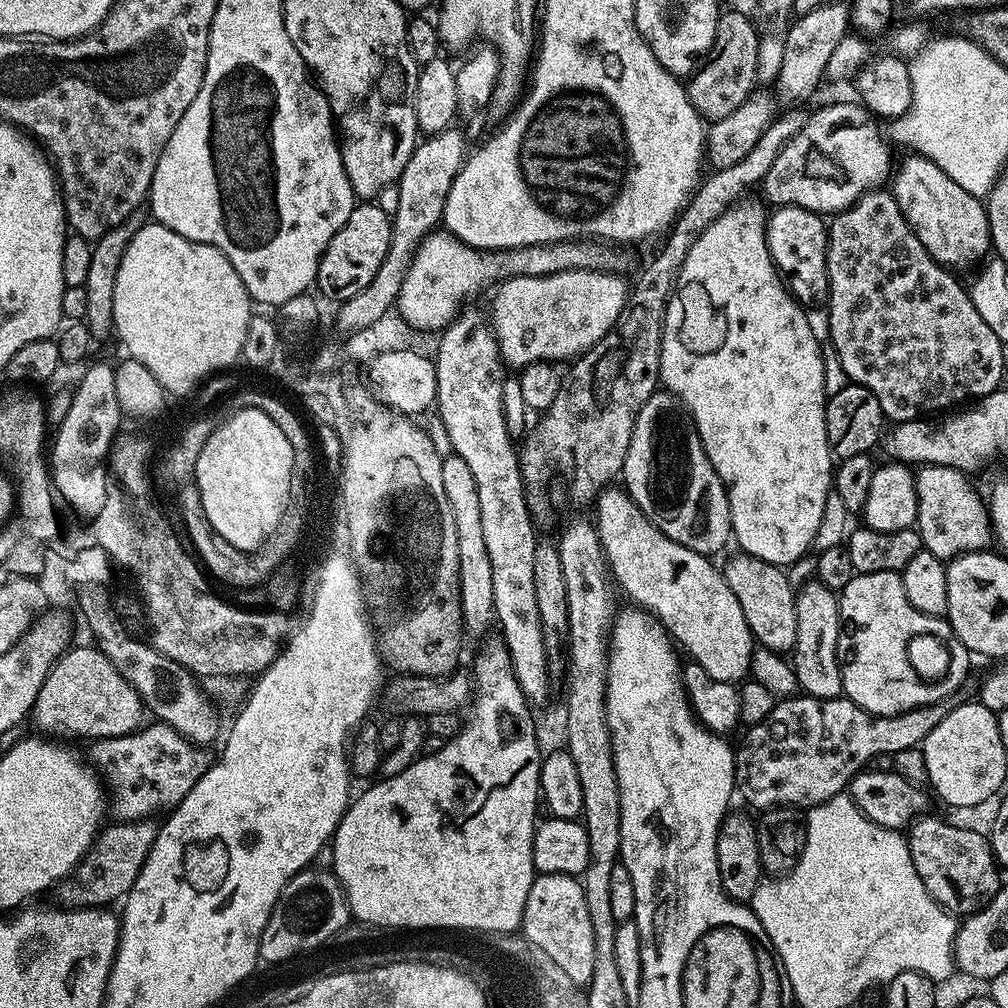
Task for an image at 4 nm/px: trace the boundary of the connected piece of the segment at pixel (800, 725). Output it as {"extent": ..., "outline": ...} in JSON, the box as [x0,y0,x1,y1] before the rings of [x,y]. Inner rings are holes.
{"extent":[735,696,904,810],"outline":[[[792,696],[788,699],[781,699],[772,707],[770,714],[766,714],[766,718],[762,718],[762,722],[751,725],[747,729],[748,732],[741,742],[740,748],[735,749],[736,757],[736,779],[748,792],[752,792],[752,796],[756,799],[757,809],[763,810],[769,806],[811,806],[813,804],[821,804],[826,802],[831,796],[839,796],[851,785],[853,776],[861,771],[861,768],[870,758],[878,754],[888,754],[894,756],[898,751],[904,750],[904,744],[900,744],[900,740],[904,740],[904,728],[900,728],[900,732],[880,732],[880,724],[896,724],[891,716],[879,716],[877,720],[873,720],[873,715],[864,716],[864,720],[856,720],[856,728],[852,728],[852,716],[848,716],[848,708],[852,708],[855,702],[848,697],[839,696],[832,700],[819,700],[816,697],[809,696]],[[872,736],[888,736],[888,740],[872,740]]]}

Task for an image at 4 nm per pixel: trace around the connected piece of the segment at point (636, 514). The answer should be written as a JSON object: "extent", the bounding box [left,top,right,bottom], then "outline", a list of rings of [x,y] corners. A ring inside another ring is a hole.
{"extent":[598,490,754,684],"outline":[[[612,490],[605,491],[603,495],[599,497],[598,505],[600,504],[600,524],[598,523],[598,533],[600,537],[600,543],[603,545],[603,555],[610,561],[612,559],[612,570],[616,574],[617,580],[621,586],[637,600],[637,605],[647,606],[654,611],[654,614],[658,620],[668,629],[672,638],[678,641],[686,651],[692,655],[691,659],[695,663],[700,664],[702,670],[706,672],[712,680],[720,680],[722,683],[731,684],[733,682],[740,682],[749,675],[750,669],[754,663],[754,656],[752,656],[752,648],[754,649],[754,637],[750,626],[746,622],[746,614],[742,614],[742,606],[738,606],[738,598],[734,598],[734,590],[730,590],[730,586],[724,581],[723,571],[719,567],[716,568],[711,563],[713,562],[709,557],[698,554],[694,550],[690,550],[686,546],[682,546],[678,542],[671,540],[666,534],[662,534],[657,528],[655,528],[646,517],[644,512],[639,506],[632,501],[632,497],[628,495],[627,491],[619,490],[620,492],[610,492]]]}

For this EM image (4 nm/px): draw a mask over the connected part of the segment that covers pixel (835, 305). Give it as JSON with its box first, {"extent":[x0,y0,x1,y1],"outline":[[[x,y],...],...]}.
{"extent":[826,190,1006,422],"outline":[[[873,190],[861,196],[851,208],[835,213],[833,220],[836,221],[828,228],[828,288],[830,293],[826,305],[828,304],[828,332],[832,335],[829,336],[830,343],[837,348],[842,368],[844,368],[849,381],[870,390],[874,394],[874,398],[878,398],[885,417],[889,421],[899,422],[923,417],[926,414],[923,412],[934,412],[937,408],[942,407],[948,408],[953,400],[964,400],[967,396],[981,398],[999,389],[1002,384],[1000,379],[1004,376],[1006,348],[1000,343],[998,334],[994,334],[994,330],[990,330],[990,326],[986,326],[982,314],[978,314],[969,289],[965,286],[963,288],[952,277],[955,275],[943,264],[939,264],[926,250],[926,246],[922,246],[922,242],[916,237],[916,232],[908,225],[908,219],[900,213],[895,195],[891,191],[884,191]]]}

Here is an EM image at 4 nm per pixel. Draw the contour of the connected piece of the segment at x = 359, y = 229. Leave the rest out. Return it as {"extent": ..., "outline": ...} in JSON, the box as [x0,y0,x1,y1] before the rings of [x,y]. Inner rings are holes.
{"extent":[316,202,393,302],"outline":[[[360,202],[355,205],[346,218],[342,230],[330,238],[330,246],[320,256],[316,284],[330,299],[341,302],[356,296],[371,285],[375,275],[385,267],[384,259],[392,248],[393,217],[380,209],[379,203]]]}

